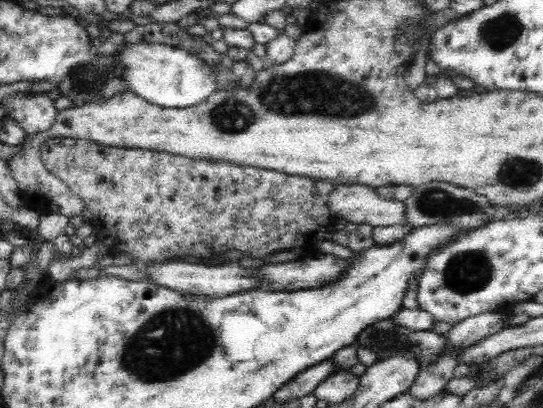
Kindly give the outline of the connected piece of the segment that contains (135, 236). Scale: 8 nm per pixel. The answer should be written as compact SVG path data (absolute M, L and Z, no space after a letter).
M64 137L44 140L40 144L40 159L42 159L42 164L47 171L50 171L52 175L66 183L68 188L83 200L84 206L92 213L92 218L88 221L91 223L93 233L96 235L96 240L88 247L84 247L80 255L74 257L60 256L49 264L50 280L58 283L68 282L68 280L74 279L73 274L77 270L92 269L107 256L115 257L117 254L129 256L130 263L137 265L140 263L142 265L155 265L156 263L178 261L182 260L184 256L192 256L192 258L208 258L208 256L218 256L218 254L222 256L222 252L228 252L229 250L237 250L242 256L248 256L248 258L268 258L270 254L288 252L288 250L296 250L296 248L304 249L308 245L313 245L317 242L326 242L326 240L334 242L336 234L330 232L334 232L340 226L337 215L327 205L328 195L335 188L330 180L312 180L309 177L296 178L296 176L284 172L251 166L238 166L230 162L190 159L180 155L168 154L167 152L104 146L86 139L76 140Z

